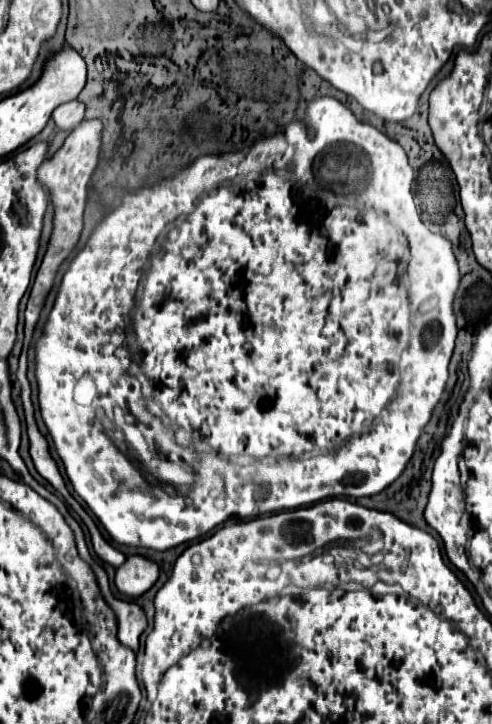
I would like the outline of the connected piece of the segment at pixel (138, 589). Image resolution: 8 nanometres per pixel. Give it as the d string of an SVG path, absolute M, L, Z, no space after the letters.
M129 556L123 566L117 568L115 586L127 596L145 594L159 578L159 566L143 556Z

